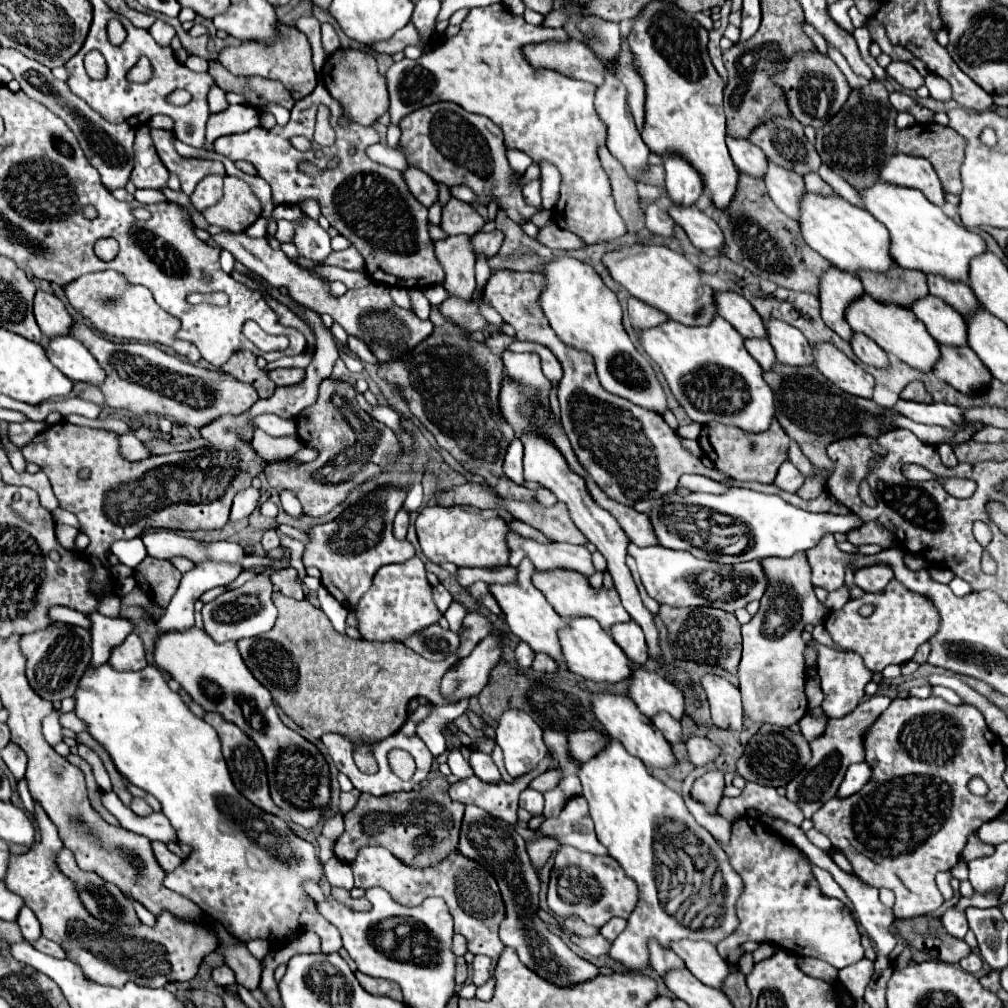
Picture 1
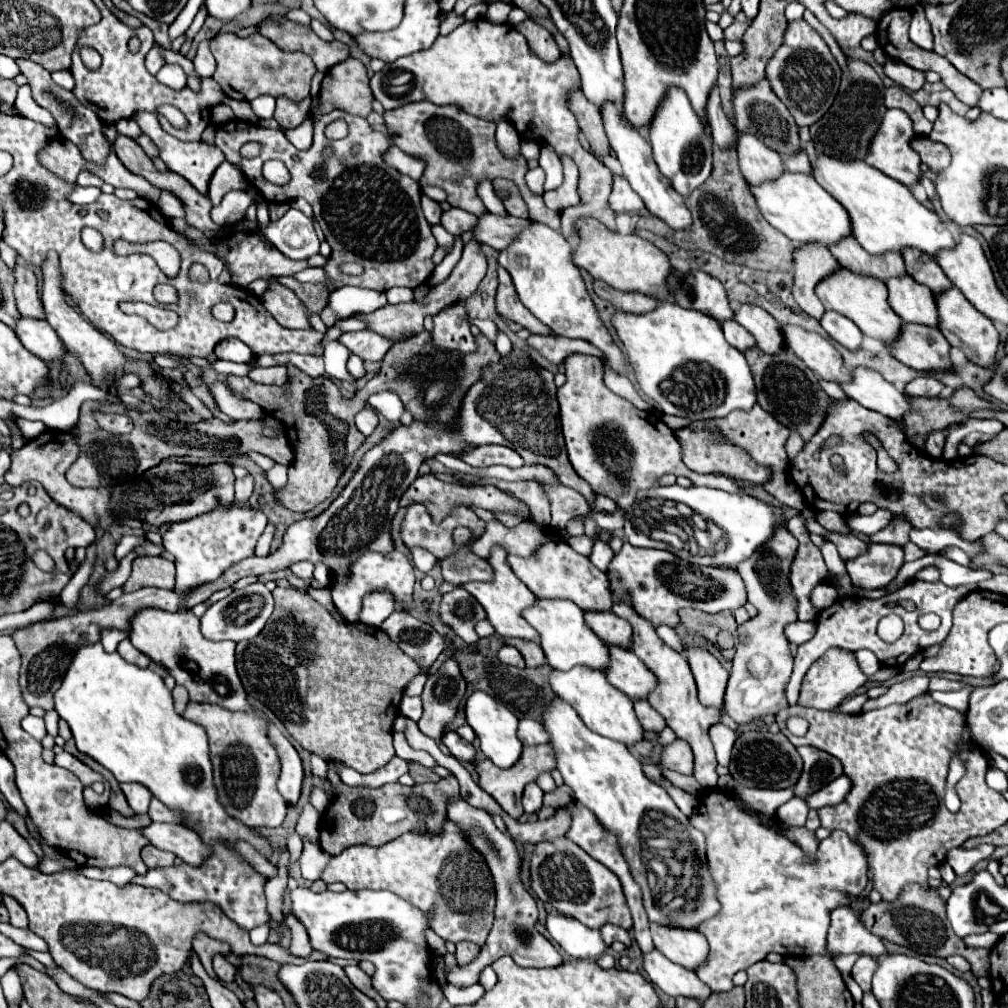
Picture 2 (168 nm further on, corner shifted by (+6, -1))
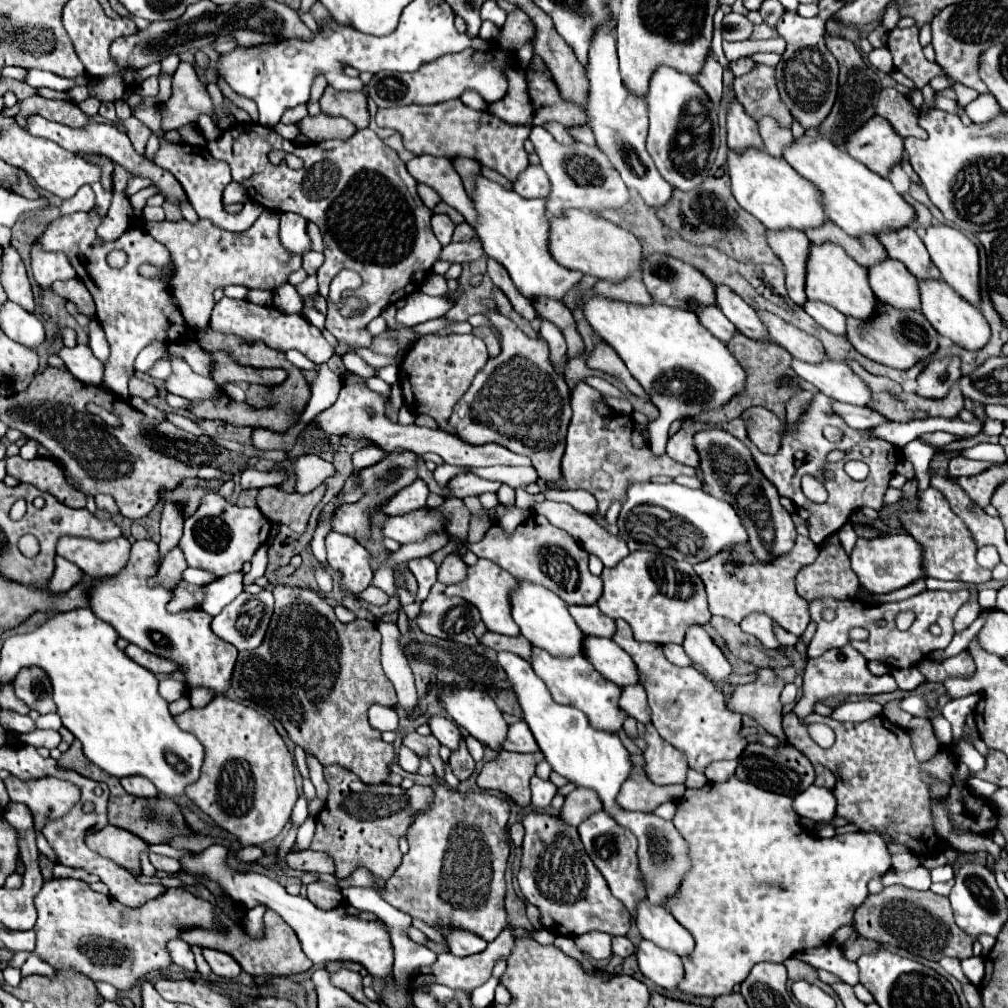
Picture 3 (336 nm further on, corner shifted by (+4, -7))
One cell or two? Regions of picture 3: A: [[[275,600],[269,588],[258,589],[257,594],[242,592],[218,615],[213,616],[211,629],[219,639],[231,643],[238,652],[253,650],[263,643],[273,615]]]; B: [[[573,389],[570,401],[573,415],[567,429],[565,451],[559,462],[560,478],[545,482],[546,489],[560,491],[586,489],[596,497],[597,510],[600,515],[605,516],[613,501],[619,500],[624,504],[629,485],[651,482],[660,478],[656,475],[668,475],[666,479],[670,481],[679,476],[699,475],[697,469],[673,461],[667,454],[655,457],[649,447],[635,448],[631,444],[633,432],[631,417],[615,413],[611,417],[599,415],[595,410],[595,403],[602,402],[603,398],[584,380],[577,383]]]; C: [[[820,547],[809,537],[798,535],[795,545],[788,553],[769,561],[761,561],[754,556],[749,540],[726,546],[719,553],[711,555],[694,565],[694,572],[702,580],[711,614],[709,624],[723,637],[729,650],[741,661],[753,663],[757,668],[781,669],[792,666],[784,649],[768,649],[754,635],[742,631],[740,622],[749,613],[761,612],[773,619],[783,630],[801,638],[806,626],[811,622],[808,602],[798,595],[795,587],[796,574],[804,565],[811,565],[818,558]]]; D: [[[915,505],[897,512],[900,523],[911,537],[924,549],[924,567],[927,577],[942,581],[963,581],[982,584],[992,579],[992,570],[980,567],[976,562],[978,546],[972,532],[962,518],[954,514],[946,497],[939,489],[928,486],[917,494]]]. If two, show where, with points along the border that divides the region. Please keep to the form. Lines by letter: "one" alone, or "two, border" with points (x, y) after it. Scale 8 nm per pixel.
A: one
B: one
C: two, border (711, 616), (723, 616), (739, 624)
D: one

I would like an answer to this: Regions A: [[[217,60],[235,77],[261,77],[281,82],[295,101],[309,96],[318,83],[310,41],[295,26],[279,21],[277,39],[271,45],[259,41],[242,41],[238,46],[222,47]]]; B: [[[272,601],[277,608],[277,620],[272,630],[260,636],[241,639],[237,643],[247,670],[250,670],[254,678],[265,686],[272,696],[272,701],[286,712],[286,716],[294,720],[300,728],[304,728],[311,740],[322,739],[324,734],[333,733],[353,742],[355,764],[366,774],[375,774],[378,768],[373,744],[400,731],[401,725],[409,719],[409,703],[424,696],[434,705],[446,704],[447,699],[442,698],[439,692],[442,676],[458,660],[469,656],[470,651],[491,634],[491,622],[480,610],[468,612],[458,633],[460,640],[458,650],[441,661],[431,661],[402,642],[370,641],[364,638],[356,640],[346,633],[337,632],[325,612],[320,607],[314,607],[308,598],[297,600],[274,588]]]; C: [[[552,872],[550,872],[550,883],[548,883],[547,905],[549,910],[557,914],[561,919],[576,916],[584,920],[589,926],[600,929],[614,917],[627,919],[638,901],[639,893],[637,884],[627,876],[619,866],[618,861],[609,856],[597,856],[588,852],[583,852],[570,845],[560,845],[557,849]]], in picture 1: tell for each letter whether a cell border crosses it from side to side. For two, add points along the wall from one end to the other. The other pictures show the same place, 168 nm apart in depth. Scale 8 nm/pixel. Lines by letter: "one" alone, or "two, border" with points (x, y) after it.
A: one
B: one
C: one

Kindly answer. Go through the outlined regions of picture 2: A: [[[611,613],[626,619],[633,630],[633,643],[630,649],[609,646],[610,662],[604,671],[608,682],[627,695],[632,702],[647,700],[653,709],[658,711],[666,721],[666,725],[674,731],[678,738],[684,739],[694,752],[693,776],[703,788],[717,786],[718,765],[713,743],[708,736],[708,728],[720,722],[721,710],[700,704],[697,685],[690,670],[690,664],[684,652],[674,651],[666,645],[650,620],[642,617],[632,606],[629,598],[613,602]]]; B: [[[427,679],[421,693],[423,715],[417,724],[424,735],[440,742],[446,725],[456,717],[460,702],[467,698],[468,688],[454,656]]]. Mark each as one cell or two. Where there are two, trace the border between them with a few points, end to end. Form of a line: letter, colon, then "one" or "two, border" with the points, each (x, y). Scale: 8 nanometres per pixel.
A: two, border (630, 648), (655, 676), (657, 681), (647, 700)
B: one

